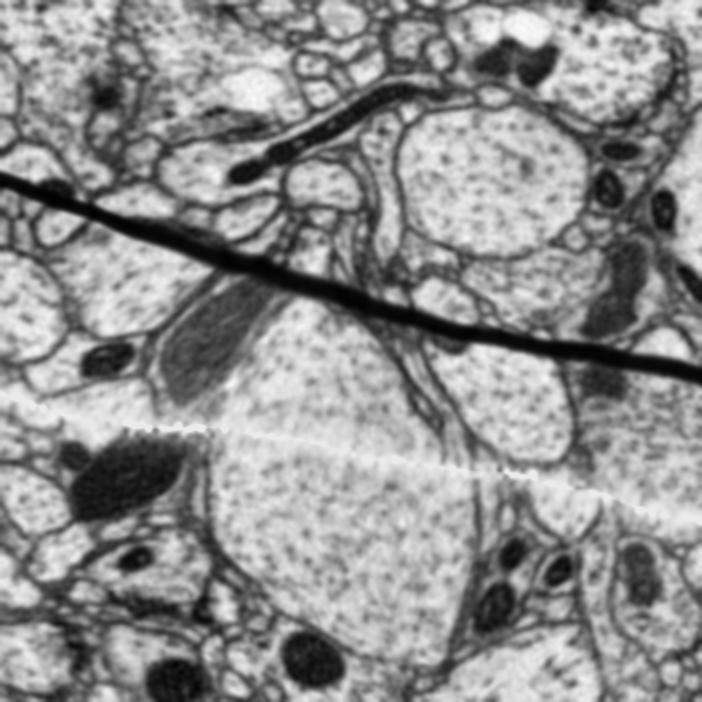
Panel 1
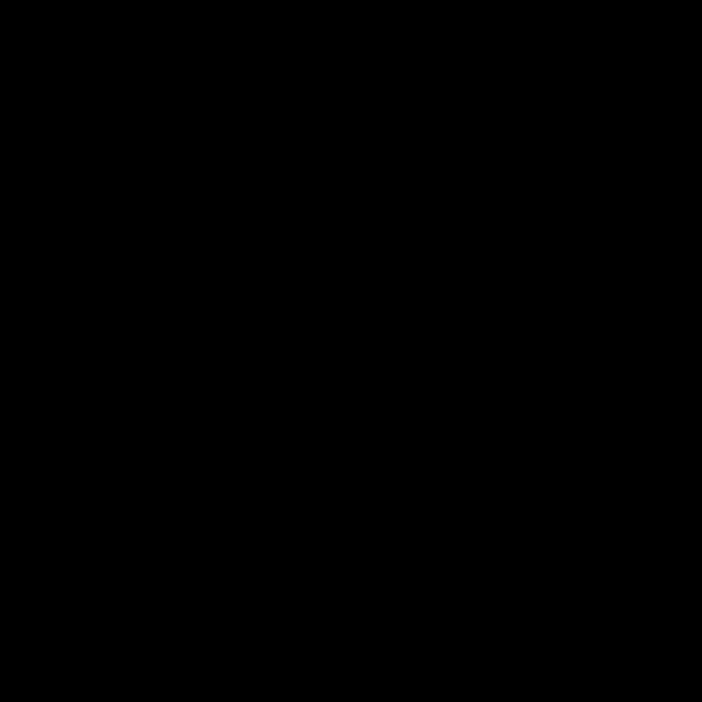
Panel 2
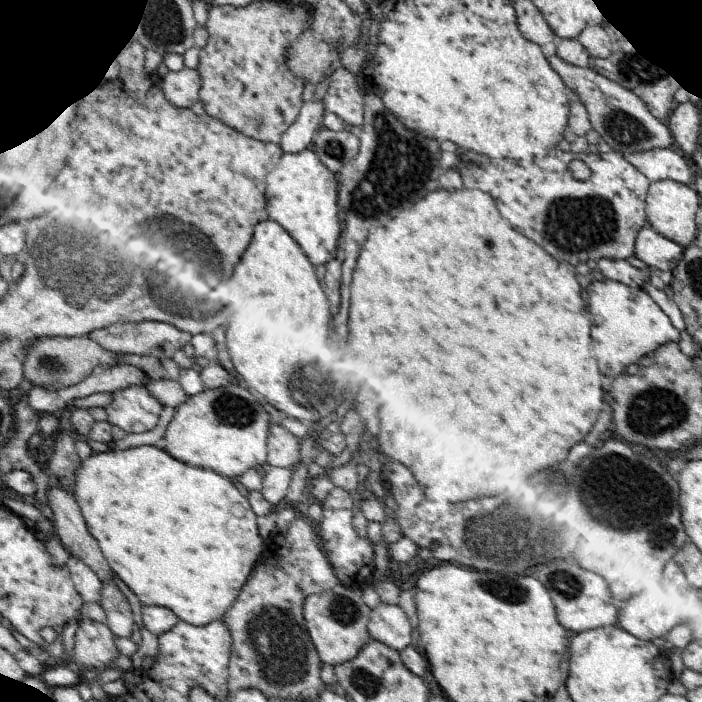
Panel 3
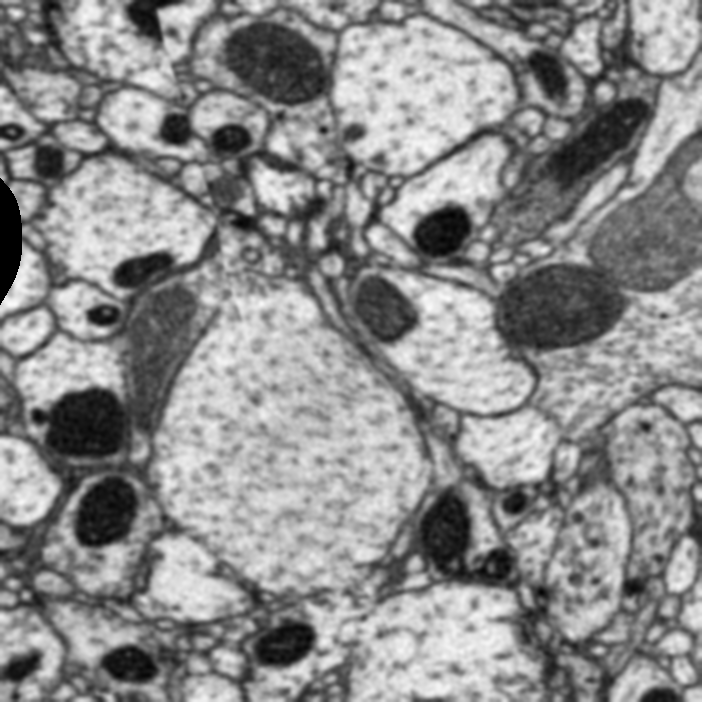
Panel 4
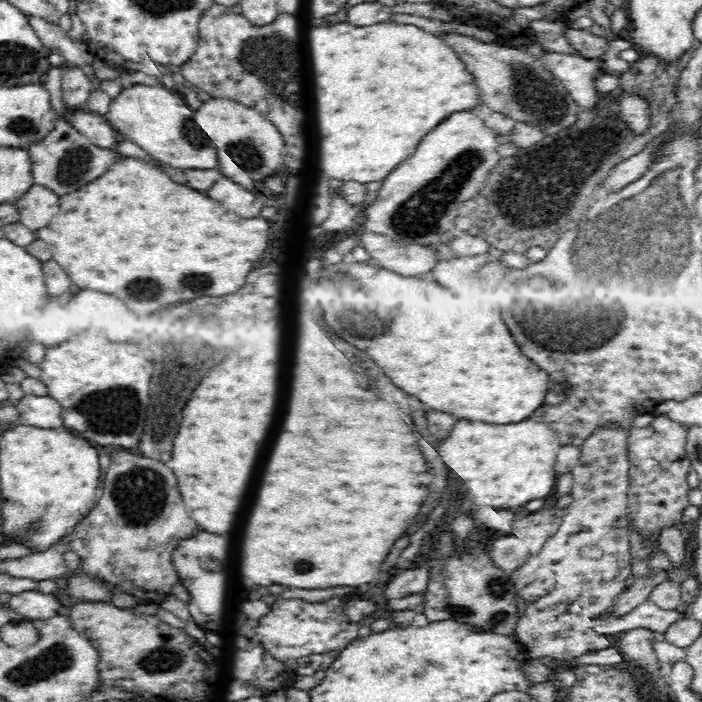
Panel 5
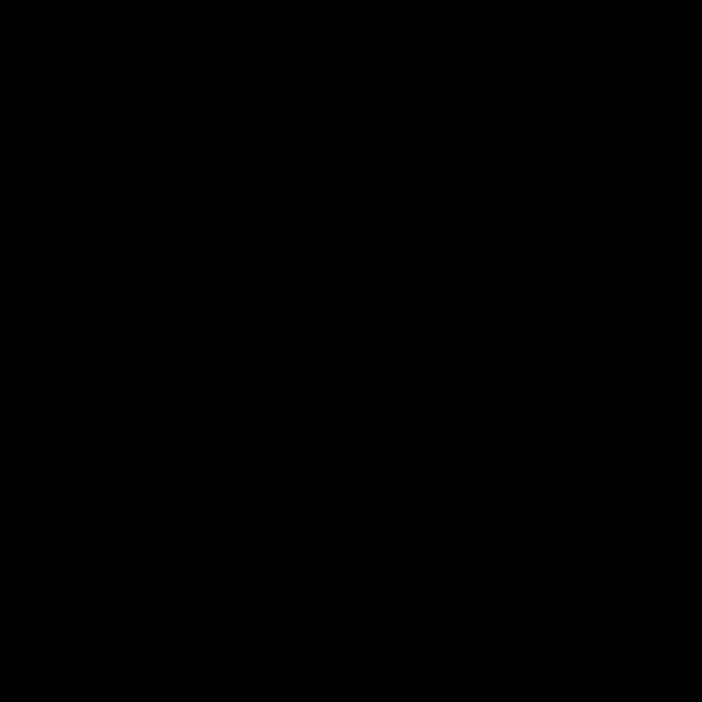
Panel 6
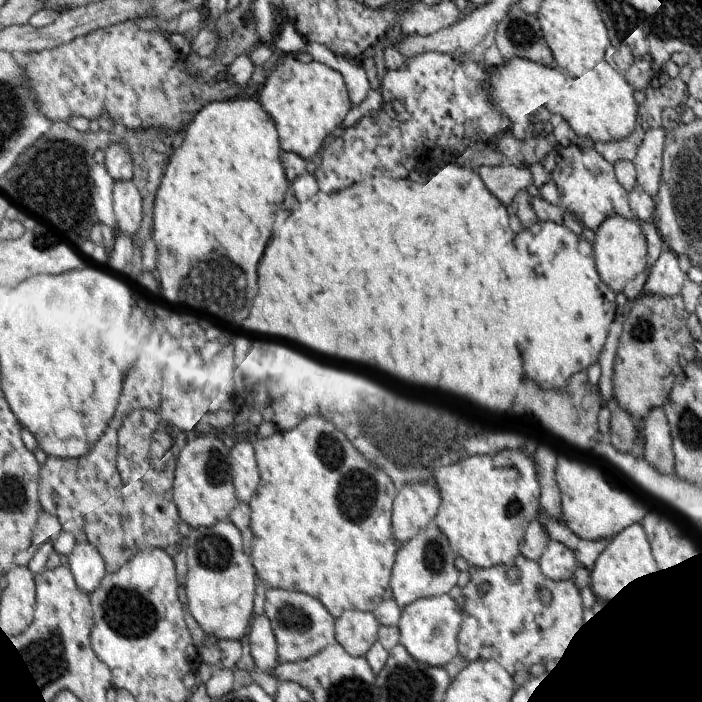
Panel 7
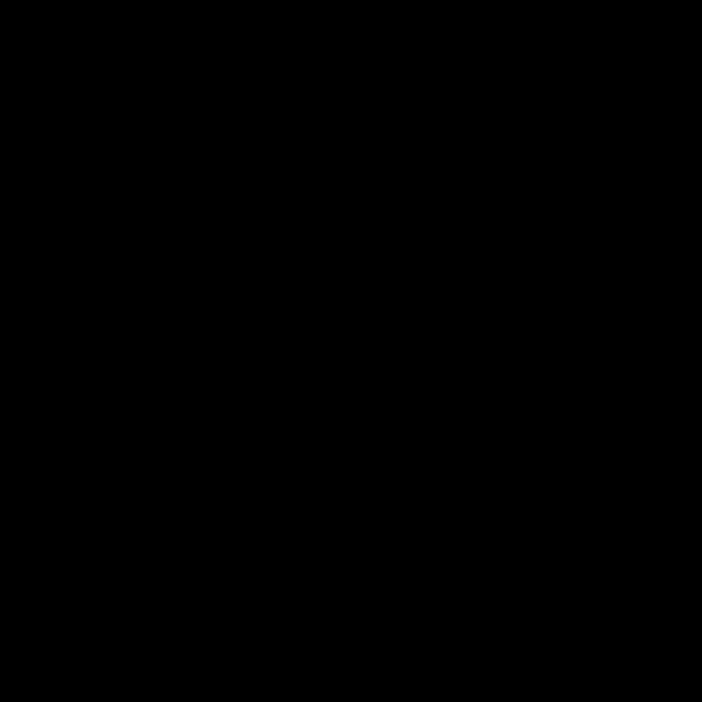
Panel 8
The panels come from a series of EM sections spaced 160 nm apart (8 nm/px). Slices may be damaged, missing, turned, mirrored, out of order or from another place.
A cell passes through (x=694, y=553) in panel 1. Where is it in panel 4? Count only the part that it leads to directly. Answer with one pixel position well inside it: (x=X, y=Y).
(x=687, y=404)

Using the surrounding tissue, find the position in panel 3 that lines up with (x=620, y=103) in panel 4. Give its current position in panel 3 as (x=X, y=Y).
(x=29, y=400)

